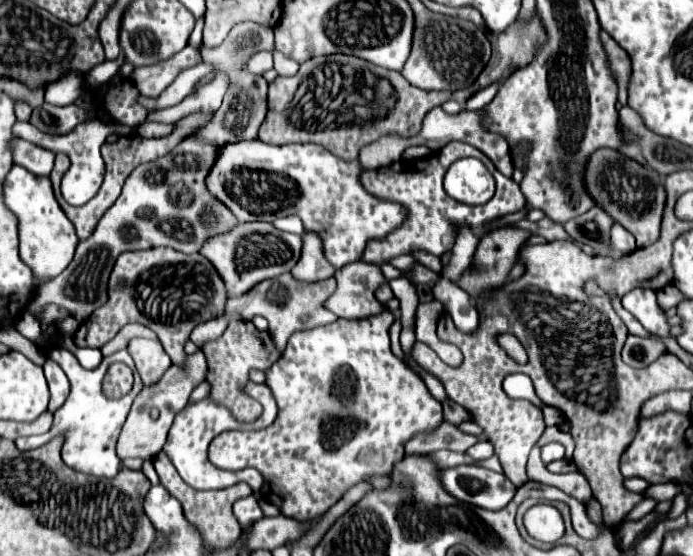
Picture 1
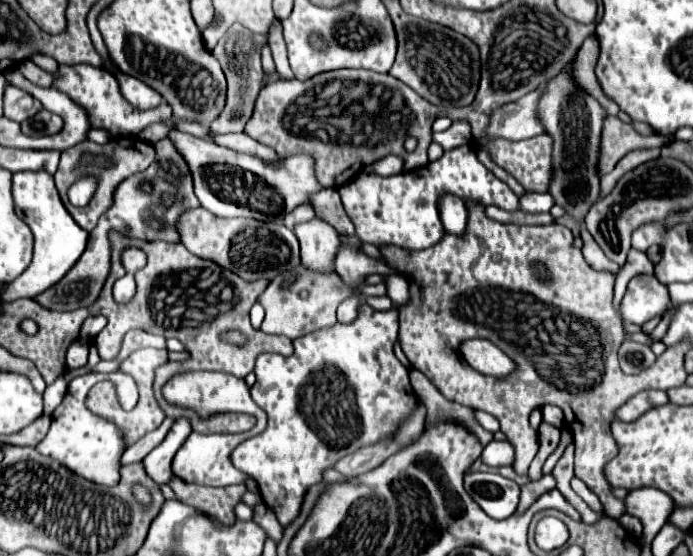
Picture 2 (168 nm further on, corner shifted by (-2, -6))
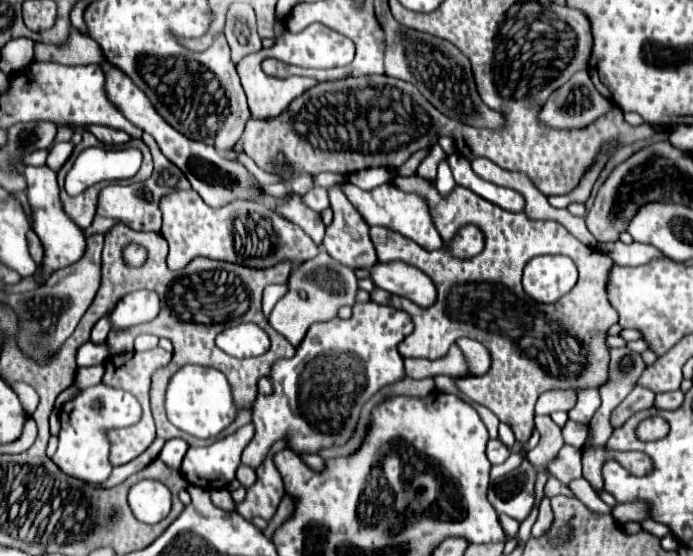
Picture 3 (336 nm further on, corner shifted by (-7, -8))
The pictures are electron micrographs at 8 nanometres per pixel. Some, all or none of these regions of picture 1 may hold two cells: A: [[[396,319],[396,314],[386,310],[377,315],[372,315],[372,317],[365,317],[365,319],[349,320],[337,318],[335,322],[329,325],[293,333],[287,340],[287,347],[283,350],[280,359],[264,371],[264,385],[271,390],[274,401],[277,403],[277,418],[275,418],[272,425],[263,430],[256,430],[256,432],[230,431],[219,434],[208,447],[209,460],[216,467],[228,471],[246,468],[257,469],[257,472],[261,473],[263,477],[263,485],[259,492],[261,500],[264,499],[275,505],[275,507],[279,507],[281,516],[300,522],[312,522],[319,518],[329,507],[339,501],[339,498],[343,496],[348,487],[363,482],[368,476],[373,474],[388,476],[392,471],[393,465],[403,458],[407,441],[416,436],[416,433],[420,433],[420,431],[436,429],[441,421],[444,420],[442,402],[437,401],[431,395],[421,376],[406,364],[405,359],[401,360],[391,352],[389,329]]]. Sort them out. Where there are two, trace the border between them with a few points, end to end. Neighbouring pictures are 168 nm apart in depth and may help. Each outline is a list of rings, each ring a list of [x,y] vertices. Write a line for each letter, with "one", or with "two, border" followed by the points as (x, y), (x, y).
A: one

